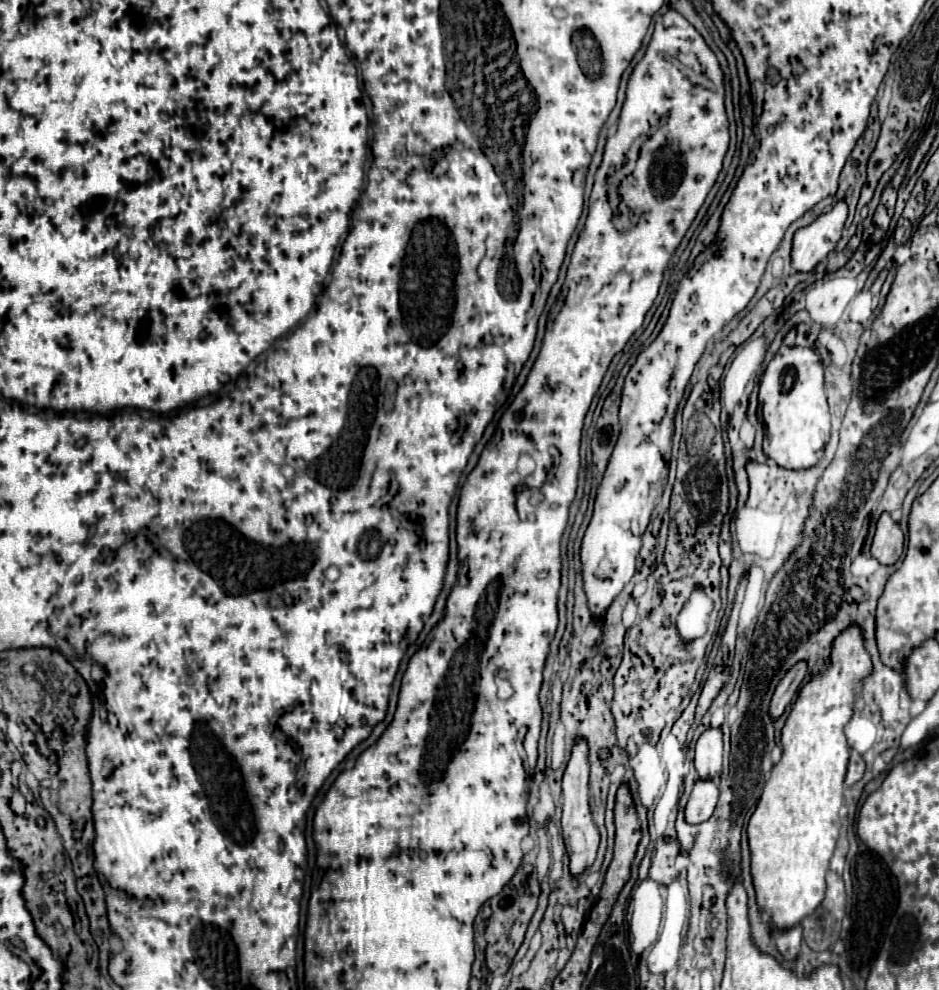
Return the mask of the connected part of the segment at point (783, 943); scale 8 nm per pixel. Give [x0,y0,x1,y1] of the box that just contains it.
[771,927,801,961]

